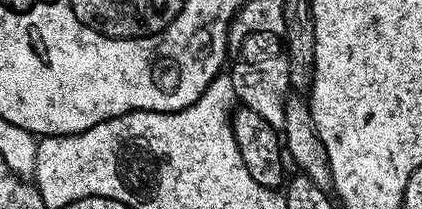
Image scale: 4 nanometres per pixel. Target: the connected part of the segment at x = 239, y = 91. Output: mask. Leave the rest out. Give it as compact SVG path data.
M268 33L249 35L234 57L229 65L229 75L233 79L236 102L242 108L261 115L271 128L282 130L285 123L285 103L292 92L289 83L289 59L283 37Z

